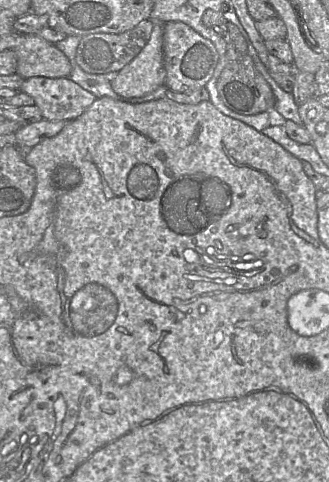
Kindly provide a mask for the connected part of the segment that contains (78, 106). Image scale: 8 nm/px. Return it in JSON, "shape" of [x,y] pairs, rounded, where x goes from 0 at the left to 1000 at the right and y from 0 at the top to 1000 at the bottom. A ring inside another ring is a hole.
{"shape":[[[94,160],[58,189],[91,197],[149,251],[213,251],[243,241],[295,201],[207,160]]]}

